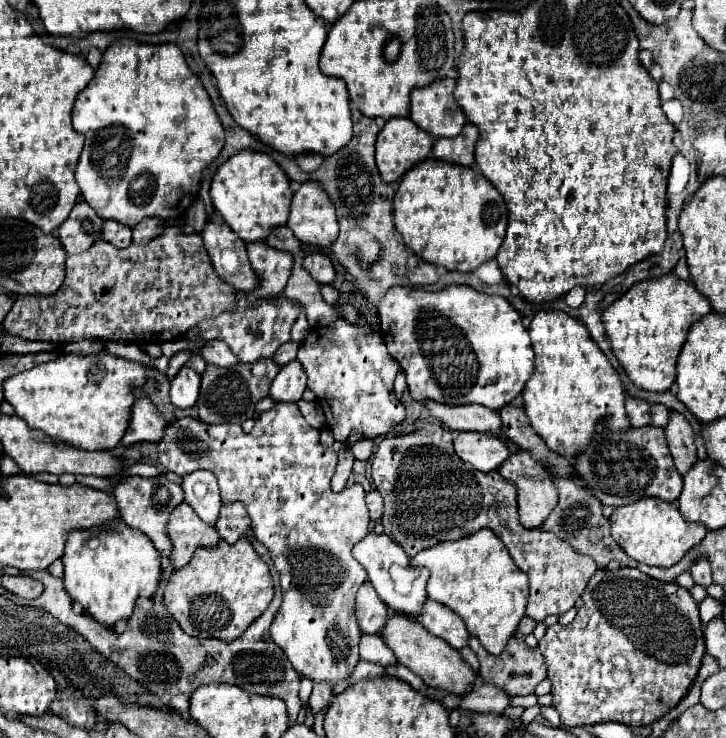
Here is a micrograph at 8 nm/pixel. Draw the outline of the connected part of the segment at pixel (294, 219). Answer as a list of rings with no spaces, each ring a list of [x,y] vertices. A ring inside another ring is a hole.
[[[306,181],[294,193],[288,227],[302,243],[318,247],[326,247],[338,237],[336,209],[318,183]]]

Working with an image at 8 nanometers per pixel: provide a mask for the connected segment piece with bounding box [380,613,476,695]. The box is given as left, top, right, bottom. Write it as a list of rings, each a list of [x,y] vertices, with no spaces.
[[[392,613],[380,637],[394,651],[396,661],[422,677],[424,683],[430,687],[440,687],[454,695],[462,695],[476,679],[476,673],[460,659],[460,653],[440,637],[428,633],[418,621],[414,621],[414,617],[402,617],[402,613]]]

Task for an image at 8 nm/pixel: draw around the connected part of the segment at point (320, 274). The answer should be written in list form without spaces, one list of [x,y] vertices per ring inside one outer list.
[[[310,251],[304,255],[304,269],[312,275],[312,279],[316,279],[318,283],[332,283],[334,281],[334,265],[330,261],[328,255],[320,253],[320,251]]]

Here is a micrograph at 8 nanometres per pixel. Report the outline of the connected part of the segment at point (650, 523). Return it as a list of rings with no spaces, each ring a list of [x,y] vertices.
[[[646,497],[624,507],[616,507],[610,517],[610,523],[612,537],[632,559],[658,567],[670,567],[676,561],[680,561],[688,549],[692,549],[696,543],[704,539],[708,531],[704,525],[688,523],[680,515],[676,503],[662,501],[658,497]]]

